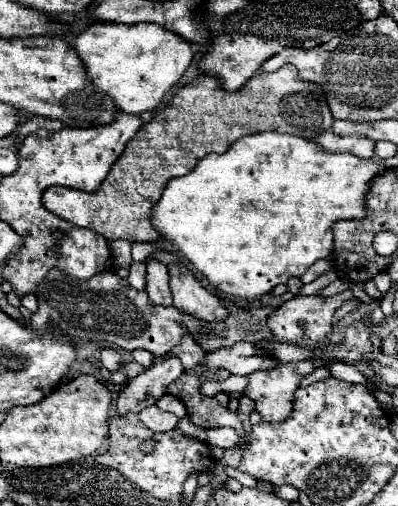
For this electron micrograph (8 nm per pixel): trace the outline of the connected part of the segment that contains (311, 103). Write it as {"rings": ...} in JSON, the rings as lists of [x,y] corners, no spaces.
{"rings":[[[283,64],[273,74],[253,76],[253,80],[249,80],[249,84],[245,84],[245,88],[241,88],[241,92],[229,92],[229,90],[221,88],[221,84],[215,78],[199,76],[191,84],[183,86],[171,98],[169,106],[159,110],[151,122],[141,126],[141,130],[127,142],[127,148],[123,150],[119,160],[111,166],[107,178],[103,180],[103,184],[97,192],[87,194],[87,192],[77,192],[73,188],[51,186],[43,192],[43,206],[49,212],[53,212],[55,216],[59,216],[75,226],[89,228],[89,230],[105,236],[107,240],[123,238],[129,242],[155,242],[155,240],[159,240],[159,232],[153,230],[153,226],[149,222],[153,204],[161,198],[161,194],[171,178],[189,174],[205,154],[209,154],[209,152],[223,154],[241,136],[265,132],[265,130],[287,132],[287,134],[295,134],[295,136],[313,140],[321,132],[331,130],[331,124],[333,124],[333,116],[327,108],[321,88],[317,84],[301,80],[297,76],[297,68],[293,64]]]}

